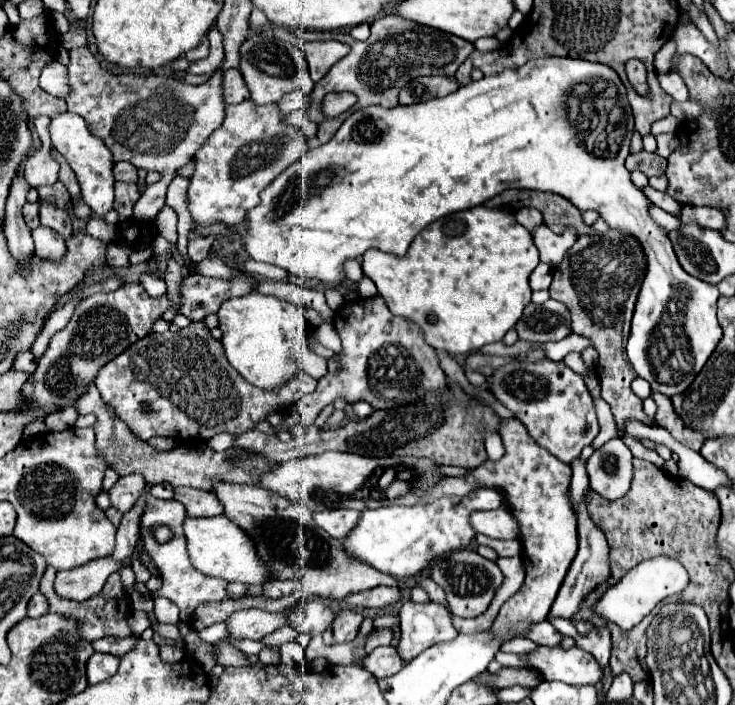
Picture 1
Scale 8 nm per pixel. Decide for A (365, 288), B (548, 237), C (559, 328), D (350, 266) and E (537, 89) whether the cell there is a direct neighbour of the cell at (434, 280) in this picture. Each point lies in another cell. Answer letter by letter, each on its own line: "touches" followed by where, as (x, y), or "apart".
A: touches (372, 281)
B: touches (535, 246)
C: touches (521, 315)
D: touches (361, 266)
E: touches (419, 233)

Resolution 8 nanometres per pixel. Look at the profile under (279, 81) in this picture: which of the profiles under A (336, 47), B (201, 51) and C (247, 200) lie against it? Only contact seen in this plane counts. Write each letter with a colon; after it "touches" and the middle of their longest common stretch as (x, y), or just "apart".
A: touches (299, 50)
B: apart
C: touches (261, 105)

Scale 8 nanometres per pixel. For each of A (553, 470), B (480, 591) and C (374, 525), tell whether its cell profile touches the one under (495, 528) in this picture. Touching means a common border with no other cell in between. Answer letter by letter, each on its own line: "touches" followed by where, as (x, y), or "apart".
A: touches (515, 520)
B: apart
C: touches (480, 511)

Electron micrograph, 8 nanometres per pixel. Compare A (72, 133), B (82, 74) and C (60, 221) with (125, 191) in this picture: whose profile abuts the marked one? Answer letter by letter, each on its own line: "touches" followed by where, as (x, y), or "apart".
A: touches (114, 194)
B: touches (134, 204)
C: apart

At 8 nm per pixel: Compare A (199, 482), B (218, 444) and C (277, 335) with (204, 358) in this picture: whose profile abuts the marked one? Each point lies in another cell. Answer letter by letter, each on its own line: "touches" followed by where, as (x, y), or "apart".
A: touches (117, 415)
B: touches (220, 434)
C: touches (245, 377)

